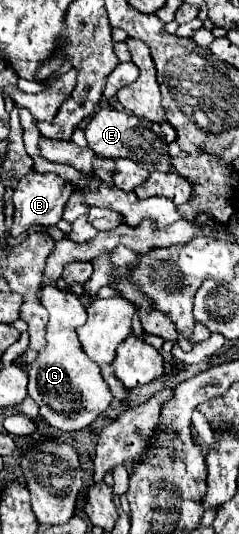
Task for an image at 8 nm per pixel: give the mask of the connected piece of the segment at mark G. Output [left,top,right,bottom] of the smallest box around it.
[29,284,111,432]

